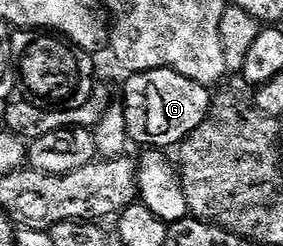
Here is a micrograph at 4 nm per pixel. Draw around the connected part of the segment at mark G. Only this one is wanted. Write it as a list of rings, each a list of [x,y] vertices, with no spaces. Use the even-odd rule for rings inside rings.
[[[162,67],[161,69],[134,72],[130,78],[131,80],[123,89],[121,106],[127,121],[128,136],[132,140],[136,139],[139,143],[147,143],[143,145],[150,145],[155,149],[168,149],[167,147],[171,146],[174,148],[190,137],[190,134],[205,121],[211,111],[212,92],[207,92],[210,90],[204,84],[182,75],[179,71],[174,71],[169,67]]]

